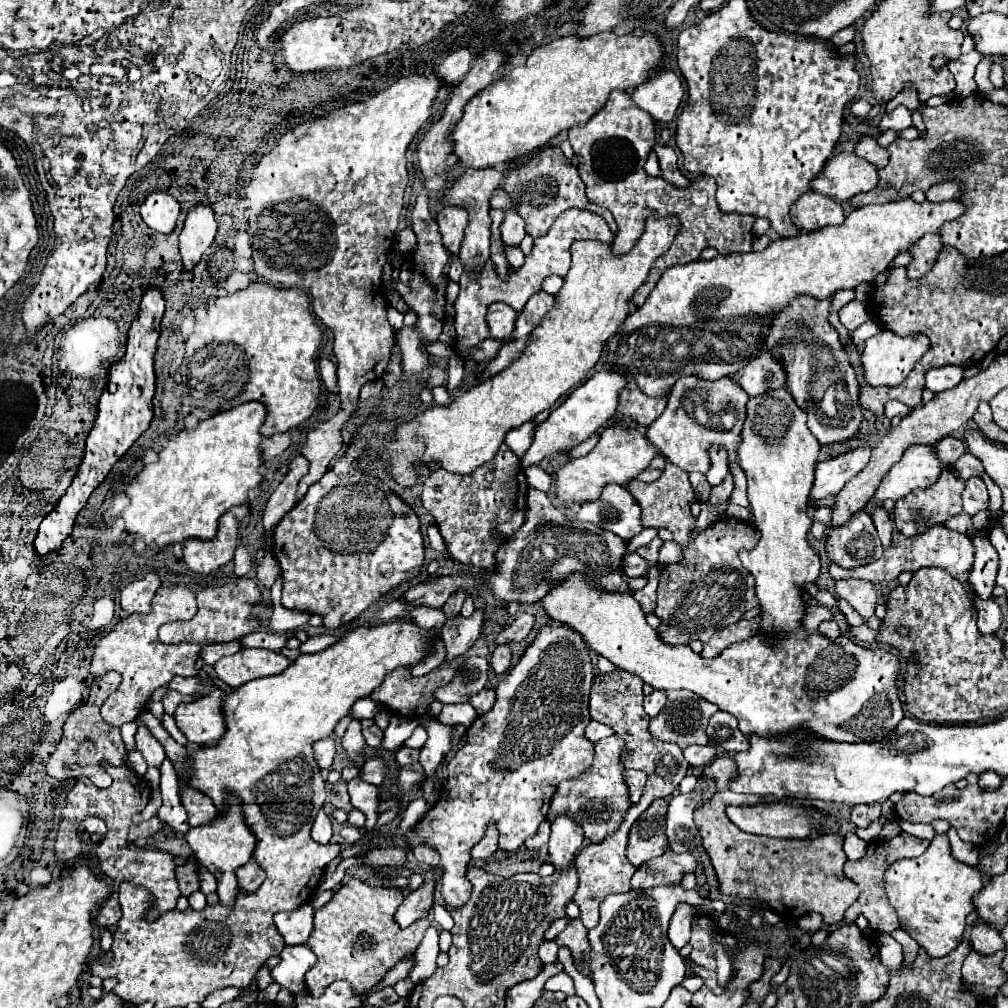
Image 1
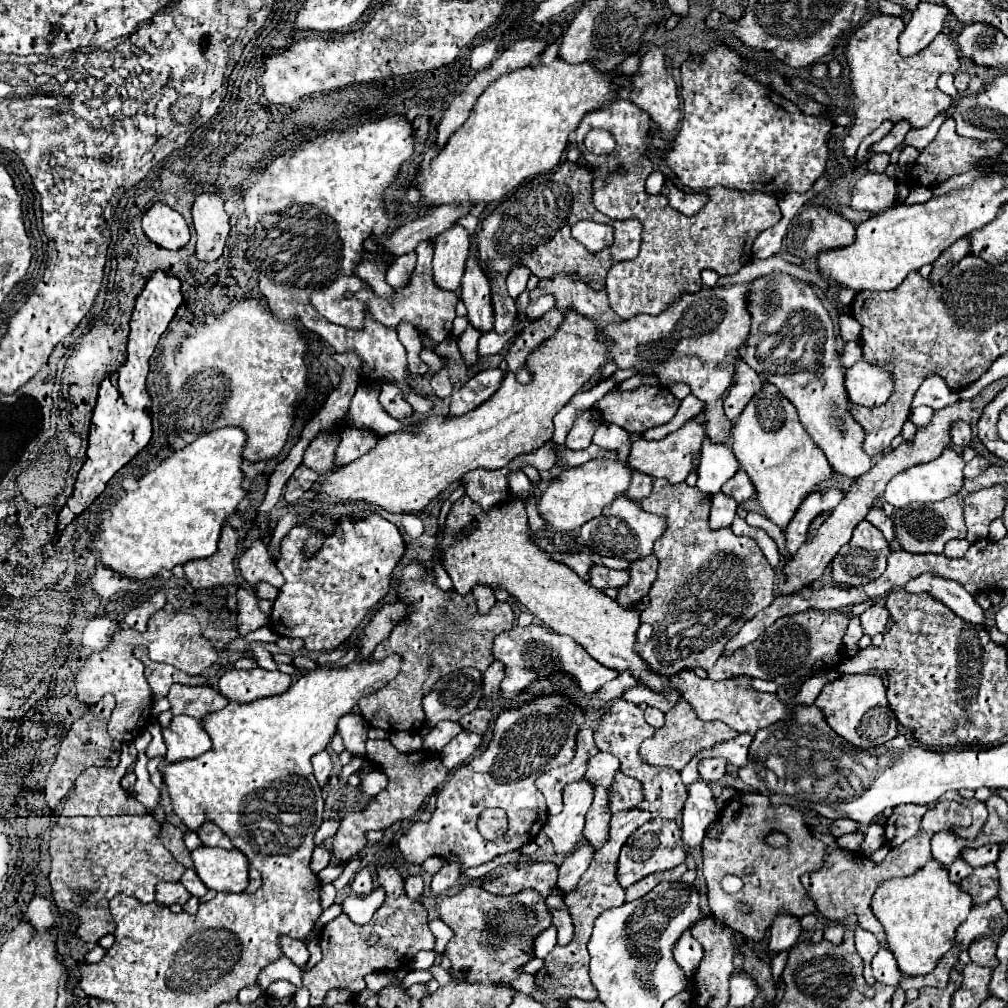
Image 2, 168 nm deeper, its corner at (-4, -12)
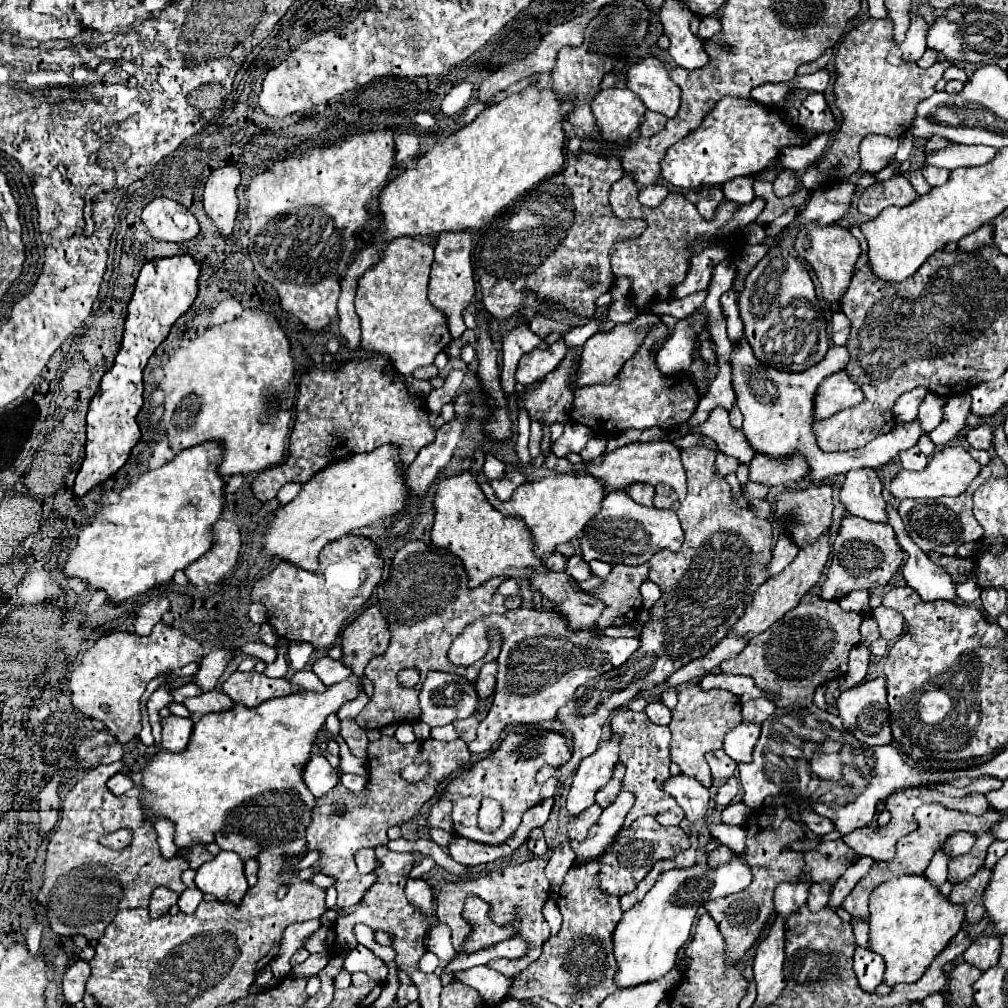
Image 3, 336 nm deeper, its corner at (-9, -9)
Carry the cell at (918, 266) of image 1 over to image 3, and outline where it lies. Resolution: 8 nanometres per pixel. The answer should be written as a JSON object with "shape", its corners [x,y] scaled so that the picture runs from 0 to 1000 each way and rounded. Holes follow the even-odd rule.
{"shape":[[[975,223],[971,229],[955,235],[949,241],[949,249],[969,249],[977,243],[983,241],[983,231],[985,231],[985,223]]]}

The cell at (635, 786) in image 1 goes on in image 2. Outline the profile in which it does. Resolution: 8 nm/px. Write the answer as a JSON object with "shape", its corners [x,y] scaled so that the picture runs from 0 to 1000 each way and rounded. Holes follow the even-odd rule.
{"shape":[[[613,766],[603,784],[605,806],[609,808],[613,804],[625,804],[625,800],[629,800],[629,796],[635,796],[635,792],[637,792],[635,780],[635,776],[631,773]]]}

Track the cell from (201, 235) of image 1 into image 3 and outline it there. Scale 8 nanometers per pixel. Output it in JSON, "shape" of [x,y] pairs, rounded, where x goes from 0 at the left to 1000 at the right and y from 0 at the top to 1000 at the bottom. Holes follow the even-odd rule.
{"shape":[[[225,164],[221,168],[213,168],[203,182],[203,191],[201,191],[203,211],[213,221],[215,229],[221,235],[227,235],[233,223],[237,205],[233,188],[237,180],[239,180],[237,168]]]}

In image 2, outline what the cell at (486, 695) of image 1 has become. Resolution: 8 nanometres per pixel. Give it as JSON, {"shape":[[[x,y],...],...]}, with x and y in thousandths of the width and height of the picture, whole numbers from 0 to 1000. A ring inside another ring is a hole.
{"shape":[[[474,702],[474,704],[458,710],[458,712],[454,714],[454,718],[456,718],[460,724],[464,724],[464,726],[480,728],[482,722],[484,722],[484,718],[486,718],[486,714],[488,714],[488,706],[482,704],[482,702]]]}

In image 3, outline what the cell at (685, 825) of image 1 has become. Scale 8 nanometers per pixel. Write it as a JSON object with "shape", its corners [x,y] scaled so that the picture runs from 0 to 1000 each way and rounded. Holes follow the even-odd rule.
{"shape":[[[670,769],[670,771],[662,773],[660,783],[664,789],[668,789],[672,793],[676,803],[680,805],[680,811],[686,816],[689,816],[701,809],[703,785],[691,773],[686,773],[684,769]]]}

